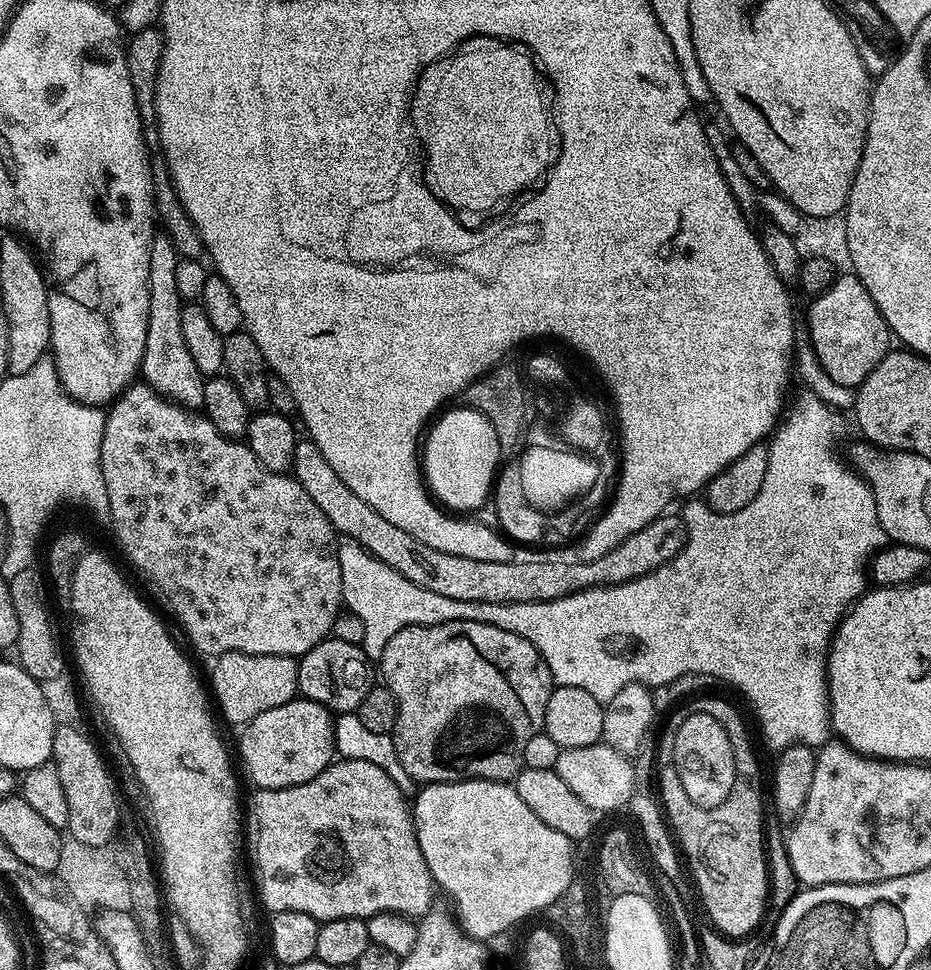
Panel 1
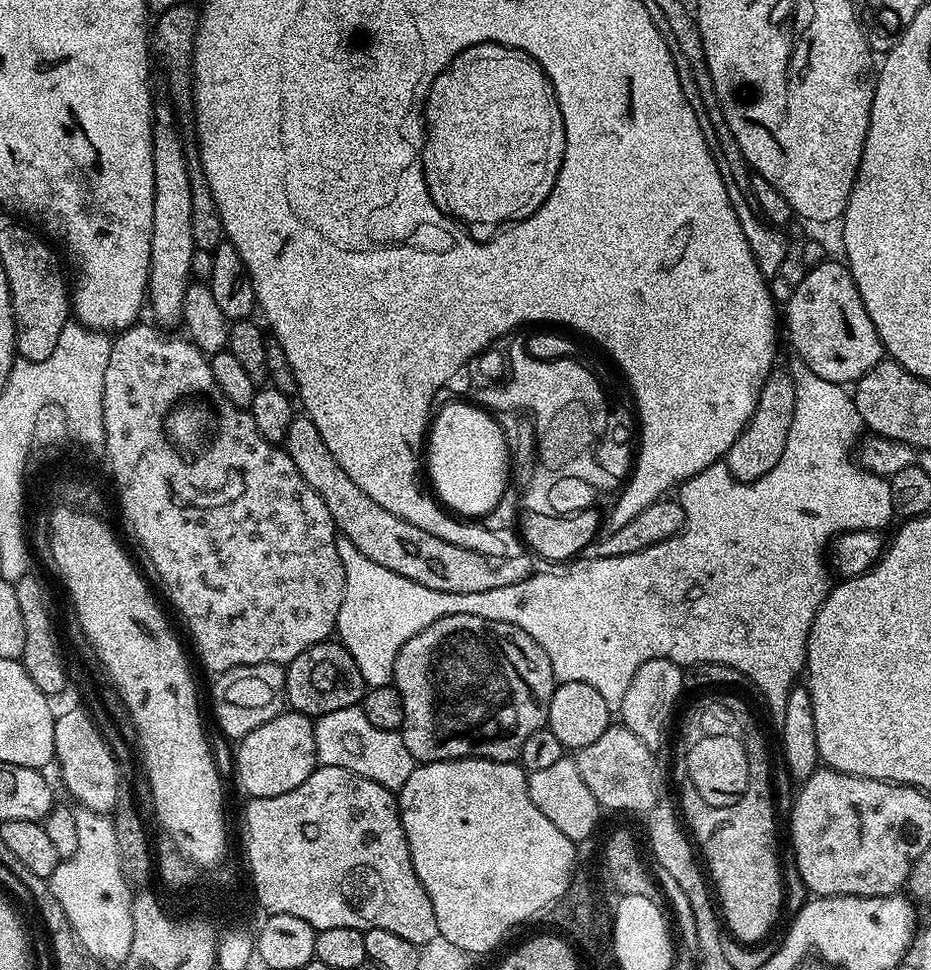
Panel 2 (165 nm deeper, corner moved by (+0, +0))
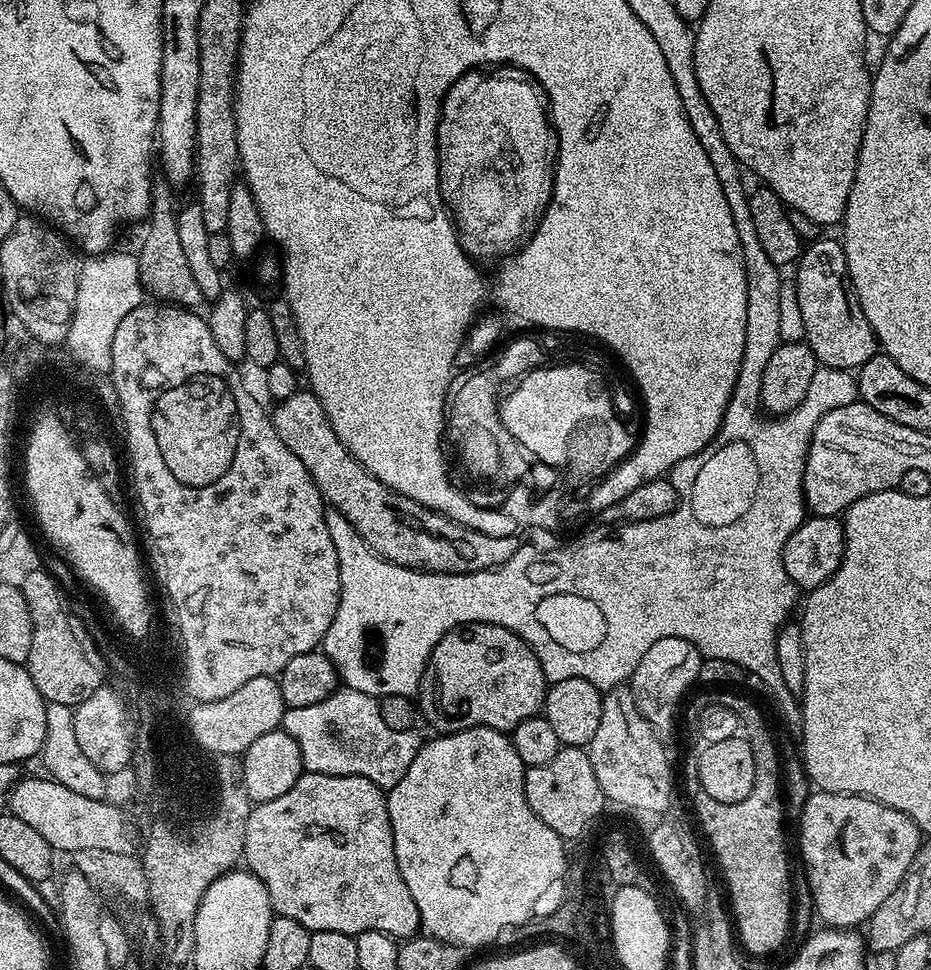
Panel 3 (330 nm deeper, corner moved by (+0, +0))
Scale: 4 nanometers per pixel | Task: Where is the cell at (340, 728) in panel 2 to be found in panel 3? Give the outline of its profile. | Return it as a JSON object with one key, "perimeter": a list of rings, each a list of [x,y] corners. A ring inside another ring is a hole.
{"perimeter":[[[339,687],[330,698],[313,706],[285,709],[281,727],[288,732],[302,750],[303,764],[307,771],[328,773],[331,776],[360,776],[369,778],[382,789],[393,788],[406,774],[420,749],[422,738],[415,729],[392,730],[382,719],[379,699],[363,694],[360,690]]]}

